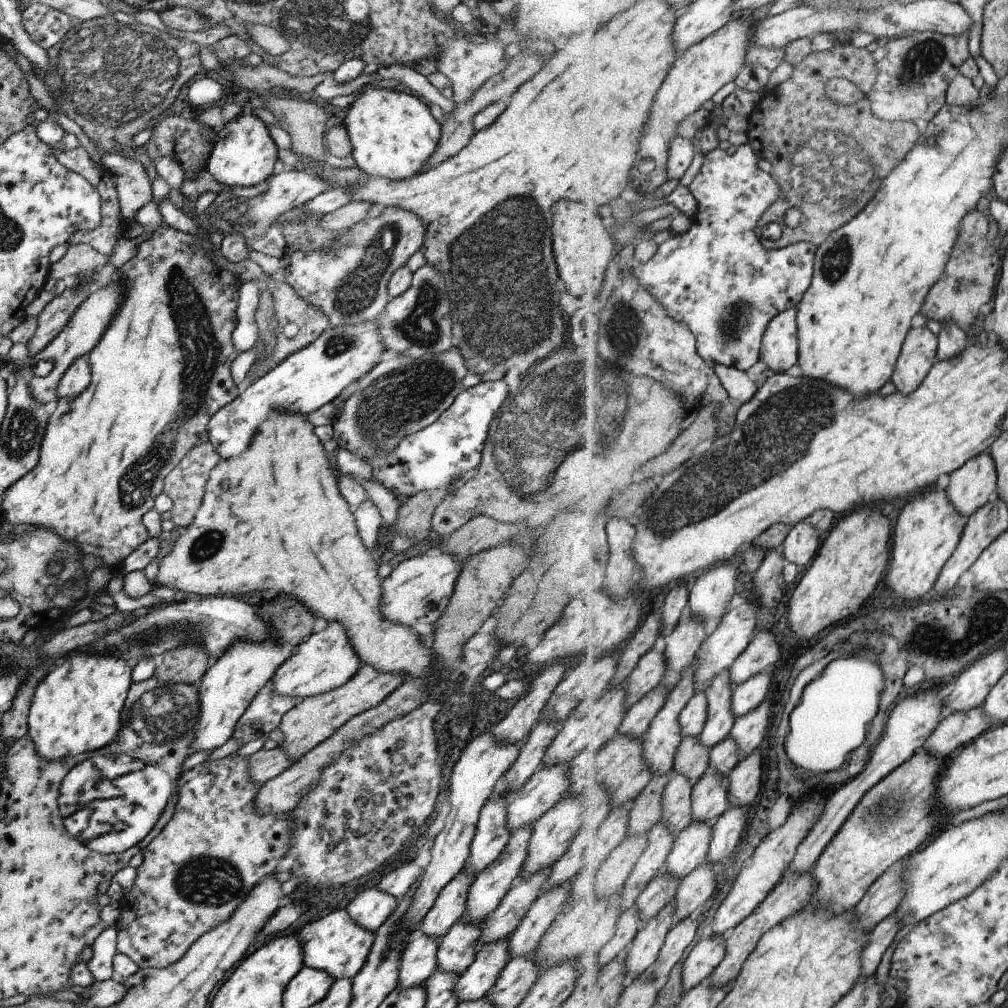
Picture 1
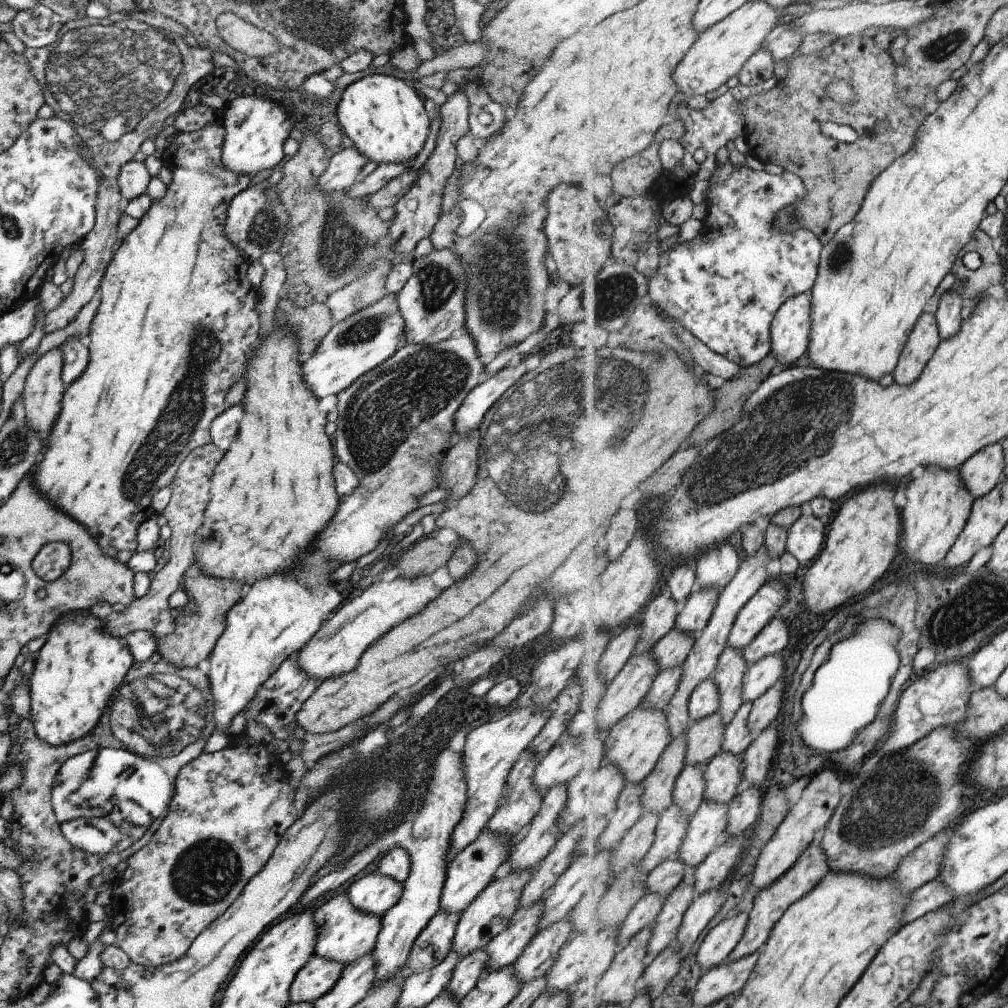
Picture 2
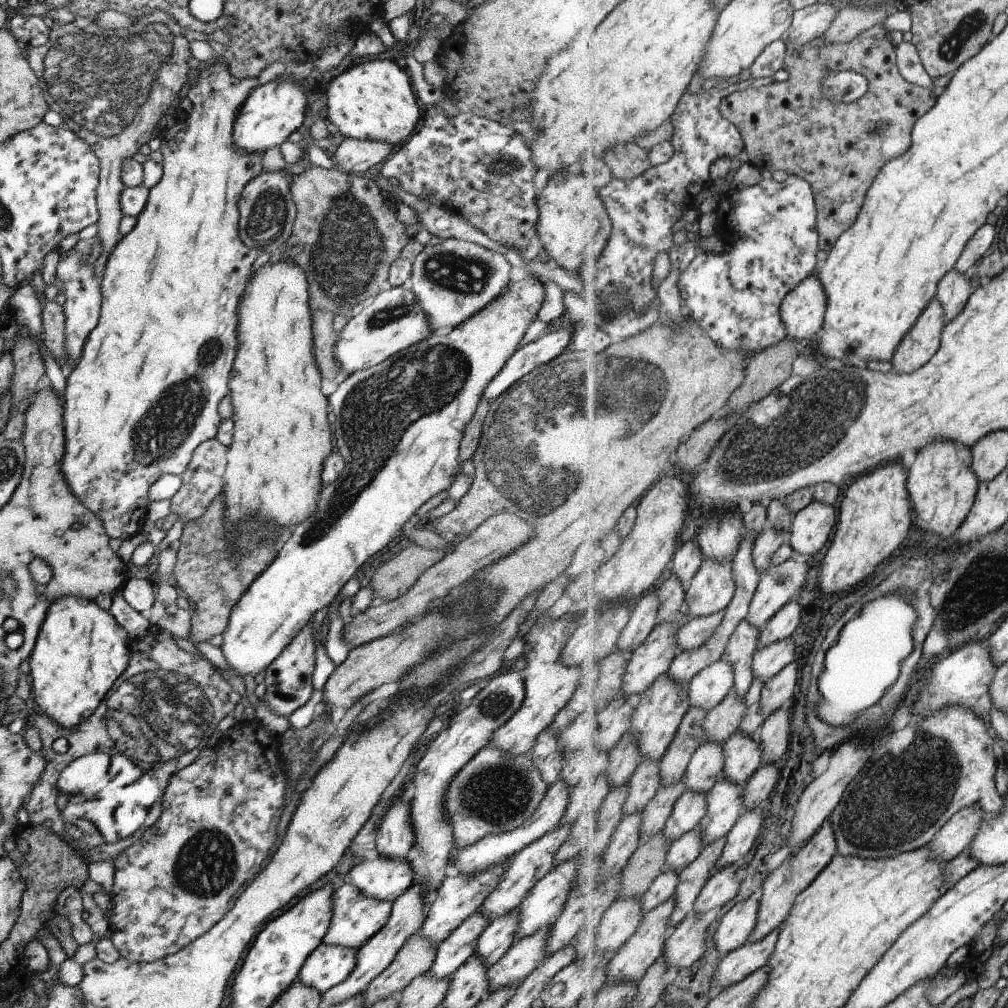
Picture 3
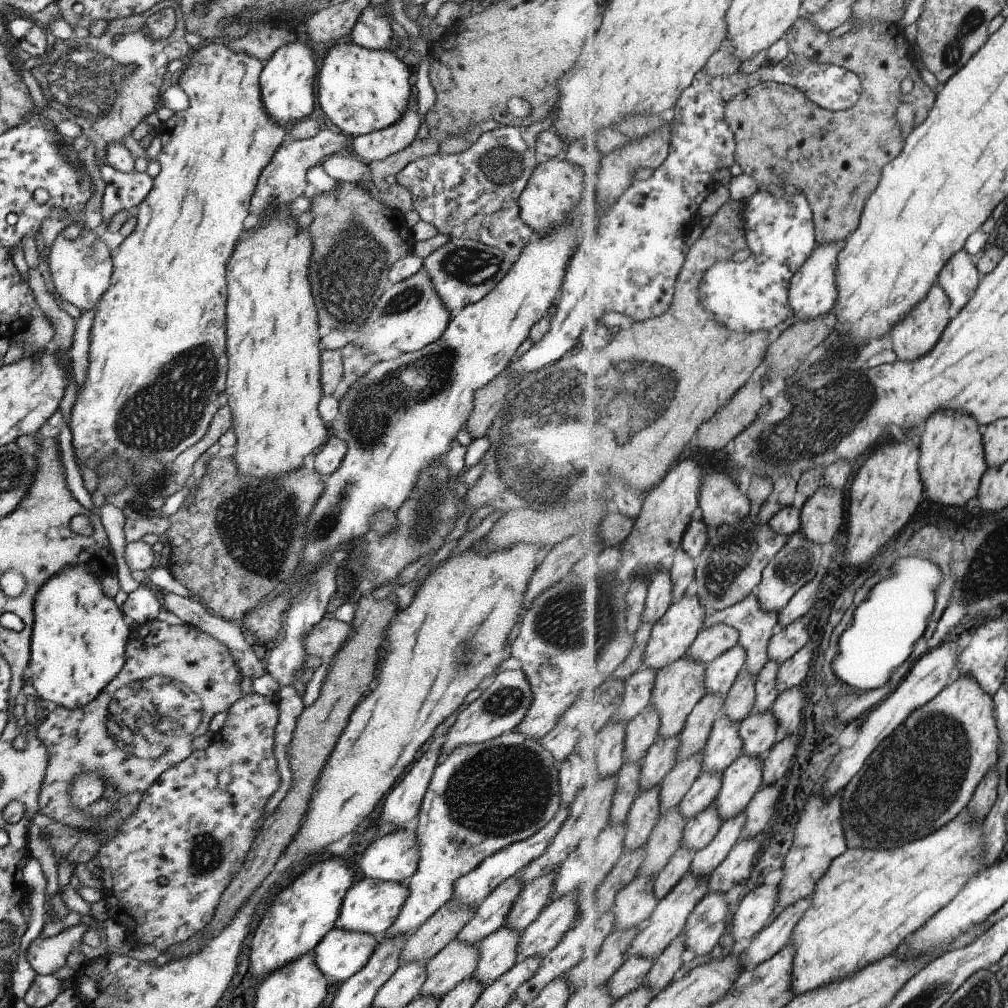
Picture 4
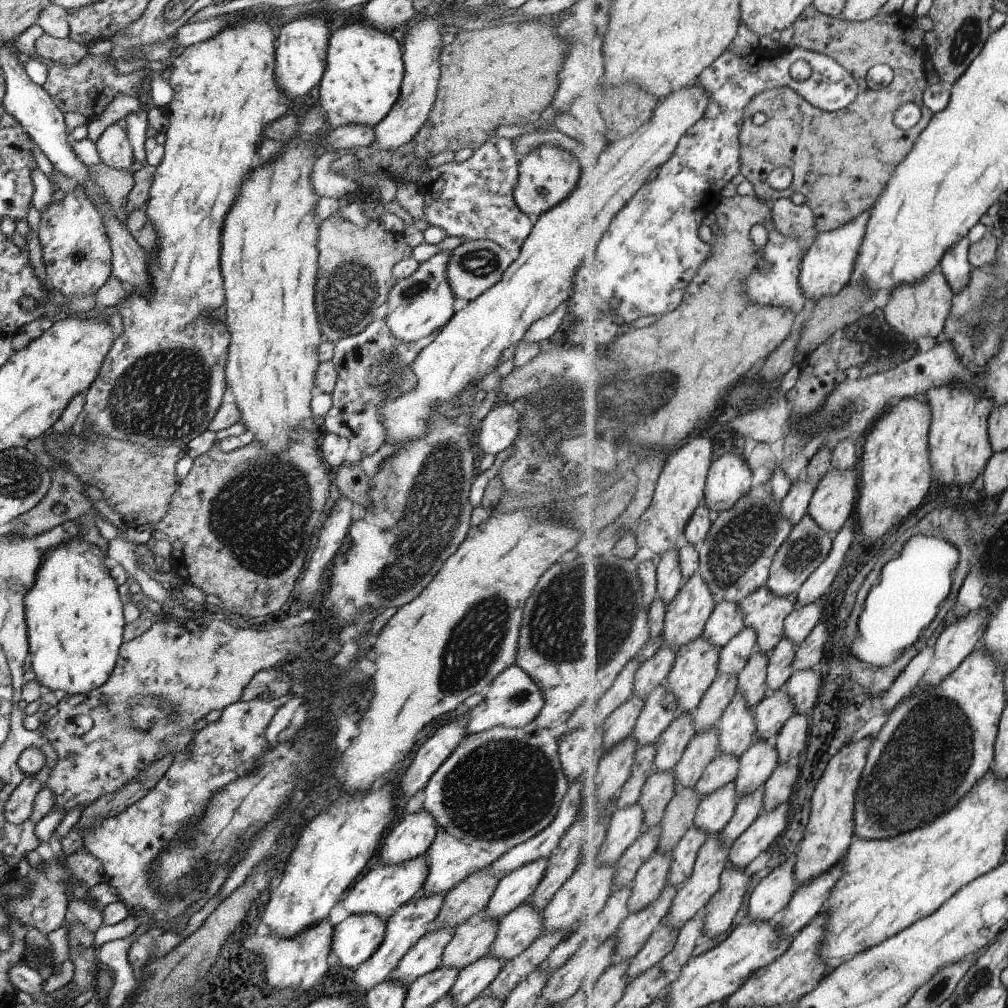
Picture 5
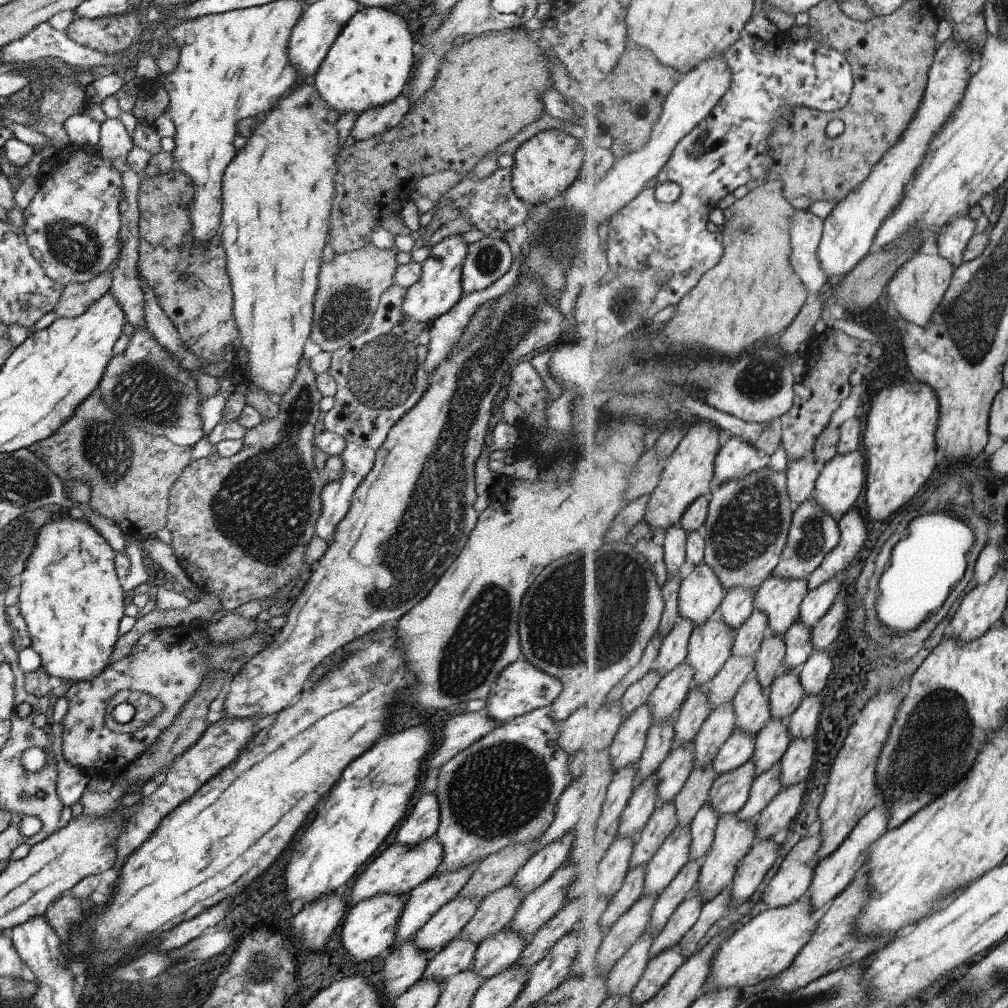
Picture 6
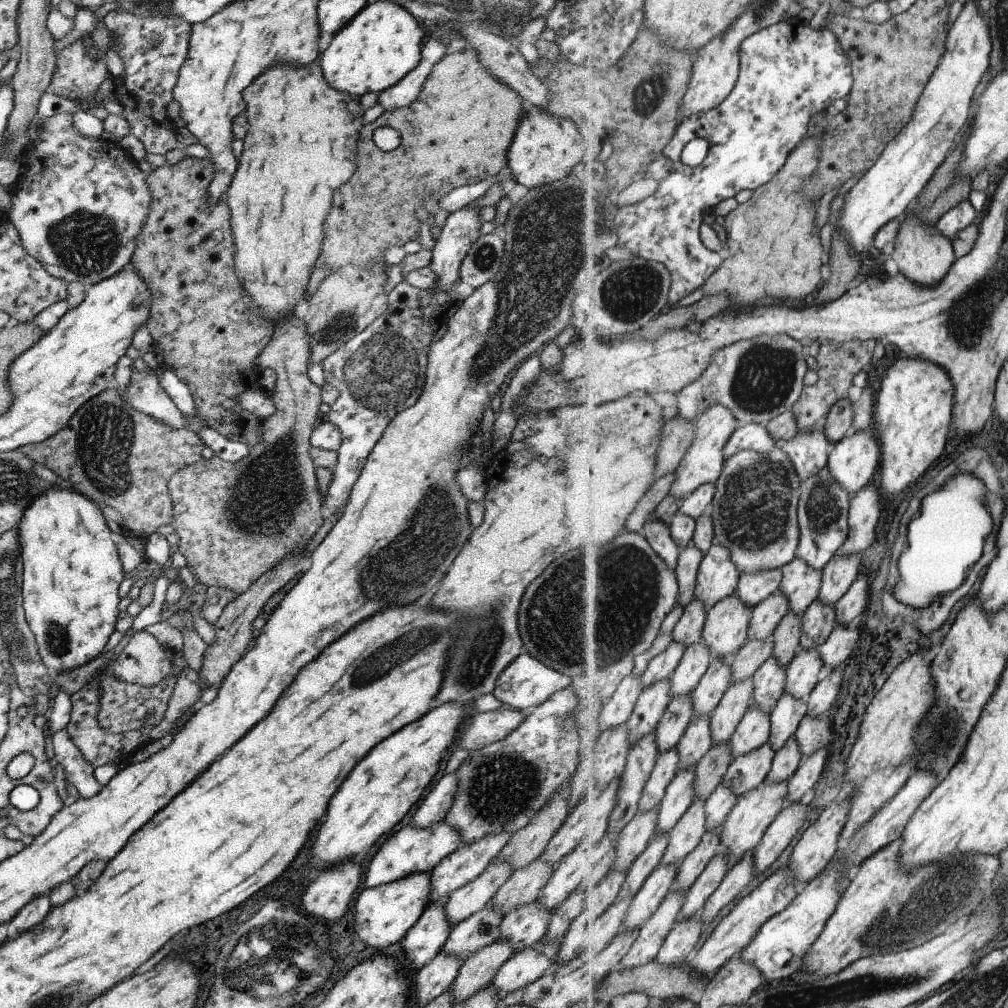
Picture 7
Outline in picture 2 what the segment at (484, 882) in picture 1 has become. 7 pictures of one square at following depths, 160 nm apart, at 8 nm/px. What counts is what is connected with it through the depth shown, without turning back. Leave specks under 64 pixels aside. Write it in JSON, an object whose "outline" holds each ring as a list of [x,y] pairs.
{"outline":[[[559,783],[543,792],[539,810],[530,820],[523,833],[517,838],[515,844],[509,848],[508,860],[497,875],[517,869],[535,868],[538,862],[545,858],[545,855],[555,844],[559,834],[562,832],[562,829],[558,827],[557,818],[566,803],[566,786],[567,784],[565,783]]]}

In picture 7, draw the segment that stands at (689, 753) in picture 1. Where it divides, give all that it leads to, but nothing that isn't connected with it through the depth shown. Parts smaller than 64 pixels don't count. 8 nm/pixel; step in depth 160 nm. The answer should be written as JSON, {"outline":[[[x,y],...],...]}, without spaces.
{"outline":[[[789,611],[773,635],[773,656],[787,668],[800,651],[802,616]]]}

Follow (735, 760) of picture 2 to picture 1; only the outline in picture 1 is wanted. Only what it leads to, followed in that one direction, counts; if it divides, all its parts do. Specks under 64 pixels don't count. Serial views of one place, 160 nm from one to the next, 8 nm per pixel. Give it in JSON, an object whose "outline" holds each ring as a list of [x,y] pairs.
{"outline":[[[717,770],[703,774],[692,788],[692,813],[695,821],[712,824],[731,807],[727,776]]]}

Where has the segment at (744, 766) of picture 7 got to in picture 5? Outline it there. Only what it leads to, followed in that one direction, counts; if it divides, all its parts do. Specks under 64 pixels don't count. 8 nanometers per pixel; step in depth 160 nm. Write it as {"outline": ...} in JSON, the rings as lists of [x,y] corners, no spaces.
{"outline":[[[735,781],[704,797],[697,810],[695,828],[705,830],[710,836],[721,833],[733,819],[739,799]]]}

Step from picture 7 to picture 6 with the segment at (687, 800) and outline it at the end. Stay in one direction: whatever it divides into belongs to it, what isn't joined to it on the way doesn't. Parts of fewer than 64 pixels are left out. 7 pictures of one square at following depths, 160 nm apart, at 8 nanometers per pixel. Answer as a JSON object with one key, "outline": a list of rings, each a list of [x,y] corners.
{"outline":[[[675,801],[659,805],[653,817],[645,826],[639,842],[635,844],[630,868],[646,866],[678,825],[679,818],[677,818]]]}

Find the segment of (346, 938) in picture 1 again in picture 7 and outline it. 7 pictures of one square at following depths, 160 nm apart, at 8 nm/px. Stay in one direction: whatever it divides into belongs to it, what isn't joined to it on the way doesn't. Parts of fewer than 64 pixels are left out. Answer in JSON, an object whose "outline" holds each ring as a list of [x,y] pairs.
{"outline":[[[439,821],[430,827],[418,829],[413,825],[405,825],[389,836],[376,854],[371,858],[363,886],[376,887],[381,883],[400,879],[413,873],[429,873],[430,870],[450,852],[457,850],[462,844],[460,834],[456,828],[450,827],[445,821]]]}

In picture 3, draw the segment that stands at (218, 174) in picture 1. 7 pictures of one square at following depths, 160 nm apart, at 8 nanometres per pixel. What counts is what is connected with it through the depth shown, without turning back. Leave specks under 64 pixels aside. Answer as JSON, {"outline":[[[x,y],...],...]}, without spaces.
{"outline":[[[283,75],[256,86],[246,96],[234,118],[232,141],[235,142],[236,151],[263,154],[267,149],[279,146],[301,126],[303,117],[308,113],[307,98],[301,82]]]}

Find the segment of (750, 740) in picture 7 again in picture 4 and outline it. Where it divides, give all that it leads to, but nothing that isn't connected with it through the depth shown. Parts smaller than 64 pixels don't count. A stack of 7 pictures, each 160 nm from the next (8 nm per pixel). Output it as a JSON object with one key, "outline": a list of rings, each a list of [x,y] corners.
{"outline":[[[703,771],[695,781],[679,808],[687,820],[696,817],[708,806],[715,803],[723,786],[724,772]]]}

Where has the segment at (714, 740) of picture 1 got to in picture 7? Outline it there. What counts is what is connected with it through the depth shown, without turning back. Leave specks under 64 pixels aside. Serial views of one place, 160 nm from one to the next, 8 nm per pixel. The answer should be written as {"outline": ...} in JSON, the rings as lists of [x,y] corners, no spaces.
{"outline":[[[801,558],[787,564],[782,571],[783,579],[778,590],[787,596],[788,610],[803,617],[807,608],[818,600],[823,571],[807,566]]]}

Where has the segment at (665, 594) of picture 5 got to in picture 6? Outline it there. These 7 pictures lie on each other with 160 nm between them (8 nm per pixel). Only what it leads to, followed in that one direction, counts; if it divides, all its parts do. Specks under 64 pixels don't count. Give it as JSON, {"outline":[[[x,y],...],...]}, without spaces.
{"outline":[[[679,524],[669,528],[660,539],[669,578],[677,578],[681,566],[686,562],[688,534]]]}

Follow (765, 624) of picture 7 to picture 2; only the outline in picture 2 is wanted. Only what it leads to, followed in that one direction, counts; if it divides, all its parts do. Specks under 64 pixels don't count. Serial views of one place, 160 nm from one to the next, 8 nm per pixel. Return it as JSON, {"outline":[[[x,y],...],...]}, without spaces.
{"outline":[[[710,676],[701,681],[689,699],[688,709],[692,718],[691,724],[715,714],[721,708],[721,693],[717,683]]]}

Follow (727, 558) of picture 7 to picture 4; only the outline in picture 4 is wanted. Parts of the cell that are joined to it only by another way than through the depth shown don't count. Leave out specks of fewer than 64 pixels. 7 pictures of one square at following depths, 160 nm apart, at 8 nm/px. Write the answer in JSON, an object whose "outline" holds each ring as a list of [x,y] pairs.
{"outline":[[[697,592],[695,594],[685,594],[677,602],[674,602],[665,616],[662,616],[661,620],[656,622],[652,630],[652,637],[644,656],[644,667],[659,670],[677,659],[687,656],[687,651],[696,642],[704,628],[707,615],[707,610],[704,604],[701,604]]]}

